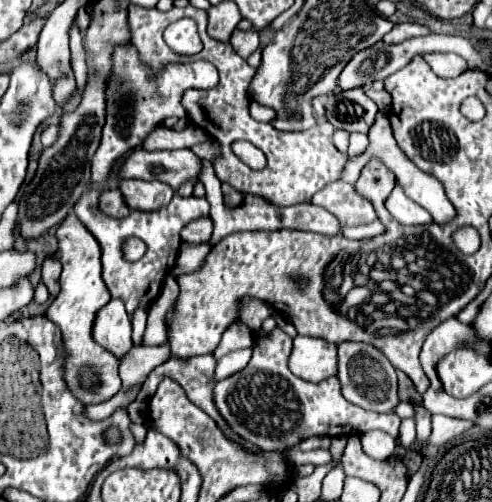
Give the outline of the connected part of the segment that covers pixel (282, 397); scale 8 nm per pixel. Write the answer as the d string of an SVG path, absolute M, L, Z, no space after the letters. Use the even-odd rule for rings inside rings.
M275 327L265 337L255 339L251 361L243 371L215 383L215 407L233 433L239 433L241 439L251 441L259 449L291 449L313 435L343 437L375 429L399 437L401 419L395 413L373 413L349 403L341 395L337 377L329 377L321 383L295 377L287 367L291 343L293 339Z

